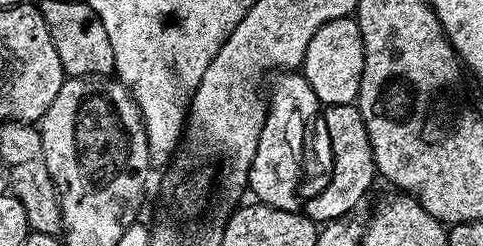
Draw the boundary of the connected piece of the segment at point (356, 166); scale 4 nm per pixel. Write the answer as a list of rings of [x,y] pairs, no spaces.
[[[357,103],[329,105],[321,113],[320,120],[326,123],[326,136],[330,139],[330,156],[334,159],[334,165],[330,168],[330,181],[307,204],[305,201],[304,214],[315,224],[325,226],[353,213],[350,211],[365,198],[366,191],[376,181],[376,169],[368,130]]]

